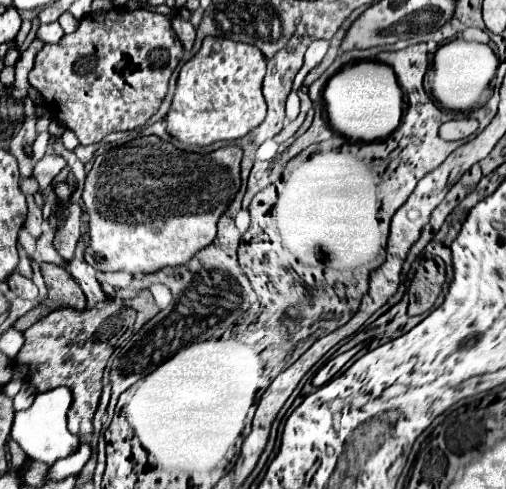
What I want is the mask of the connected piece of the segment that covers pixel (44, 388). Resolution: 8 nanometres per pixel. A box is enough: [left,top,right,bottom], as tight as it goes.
[16,302,136,438]

